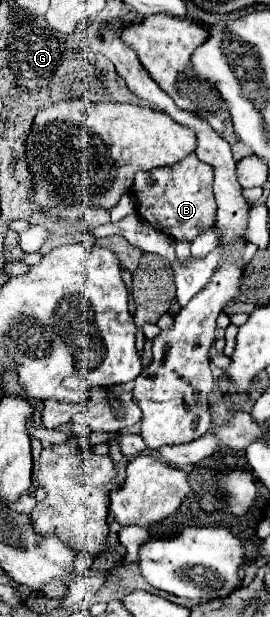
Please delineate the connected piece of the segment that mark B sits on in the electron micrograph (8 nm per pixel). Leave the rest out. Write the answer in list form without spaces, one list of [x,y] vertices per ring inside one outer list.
[[[196,154],[186,156],[170,168],[152,168],[136,174],[132,192],[138,202],[138,214],[150,222],[156,230],[172,236],[174,240],[192,240],[202,230],[210,228],[216,220],[214,202],[214,170],[210,164],[200,162]]]

